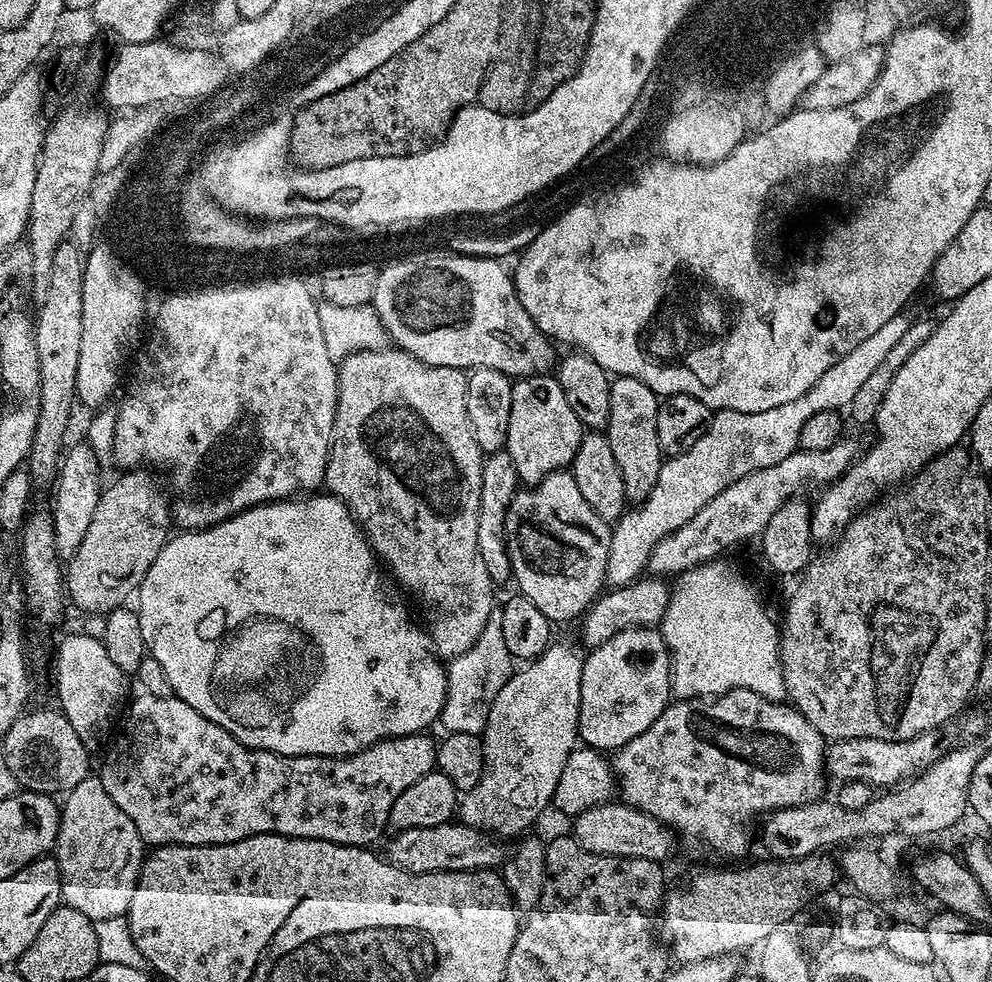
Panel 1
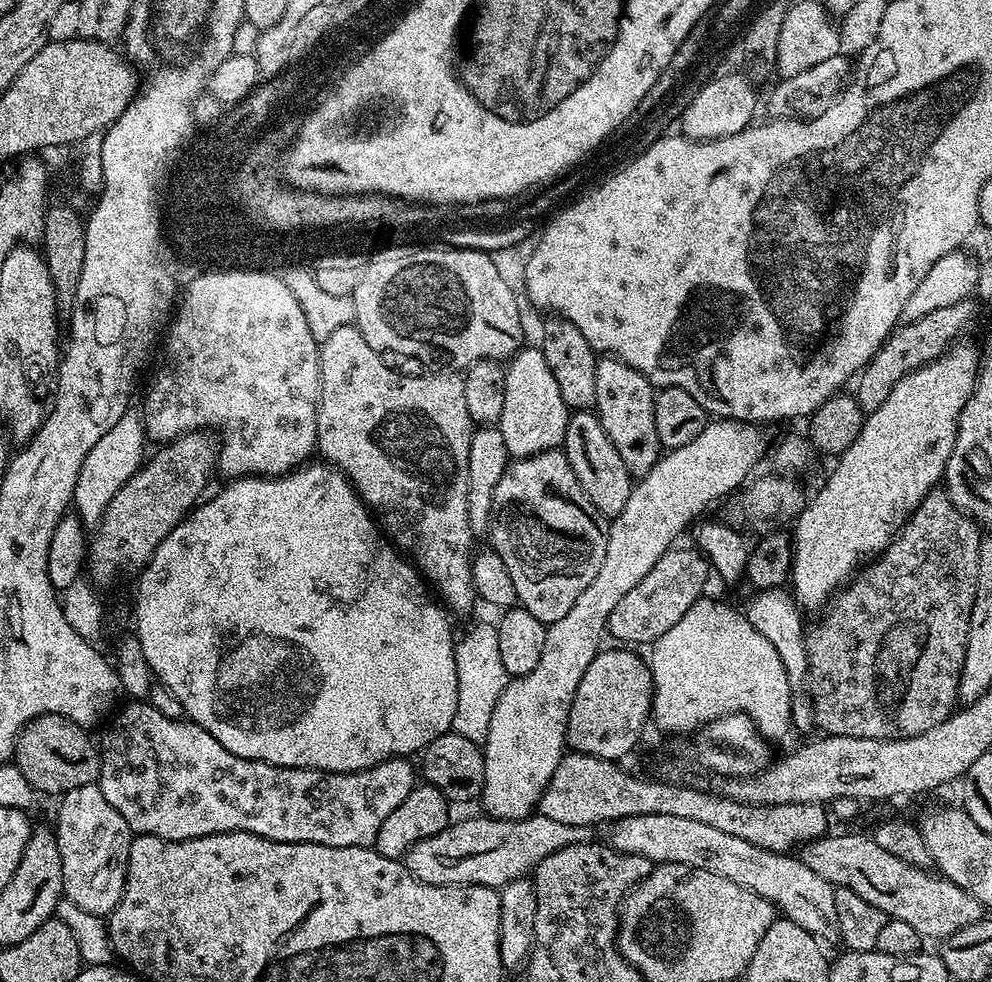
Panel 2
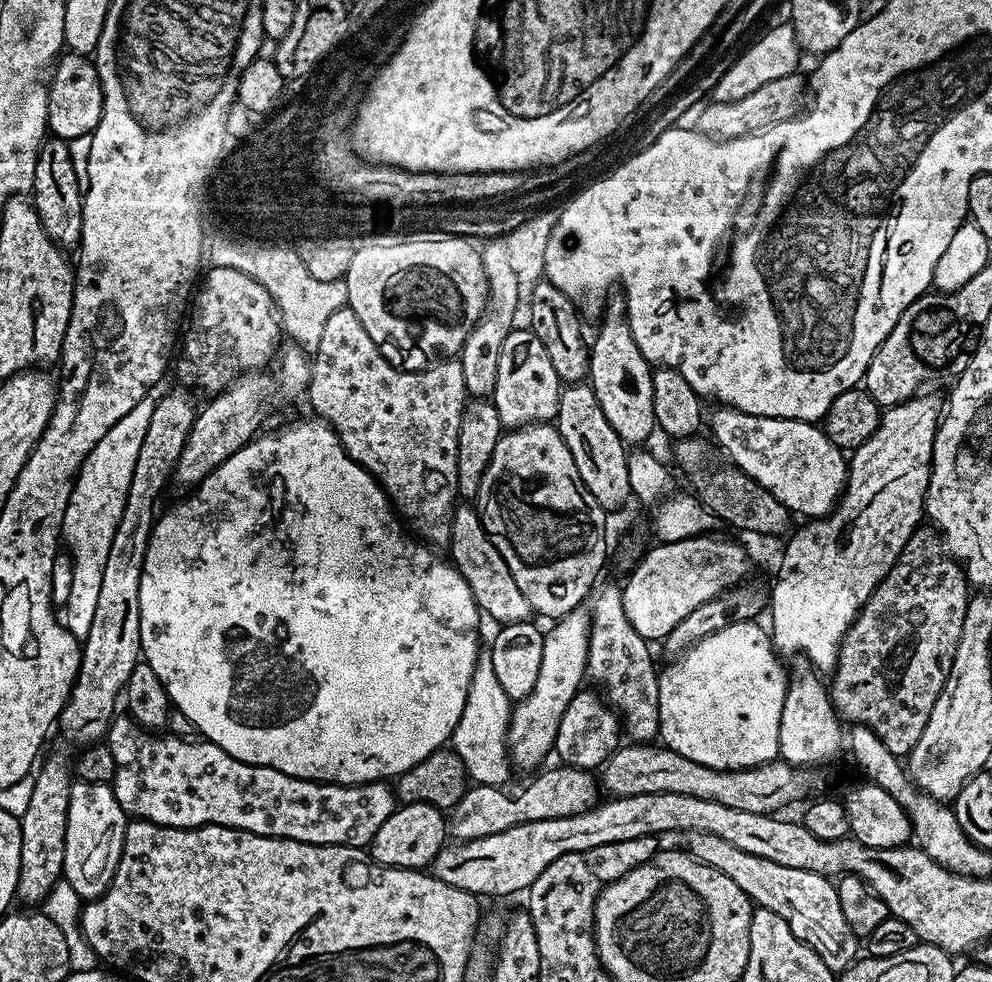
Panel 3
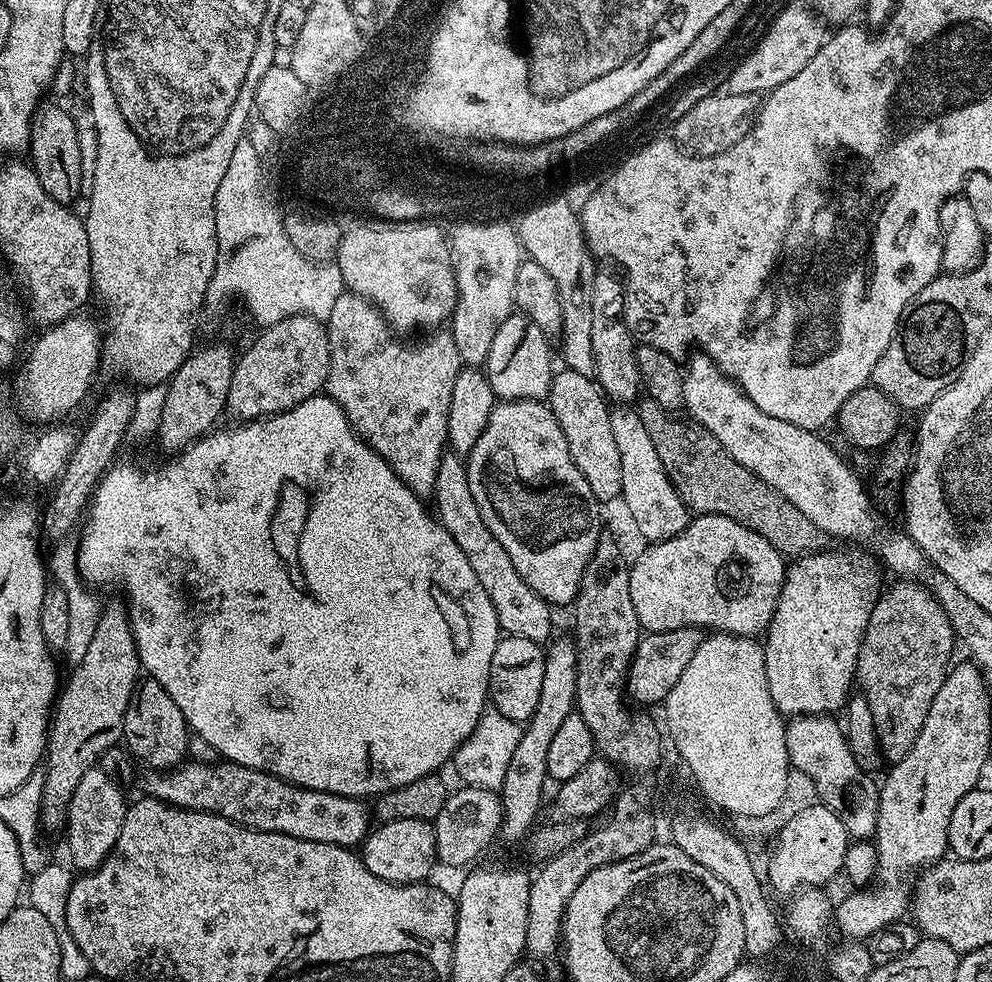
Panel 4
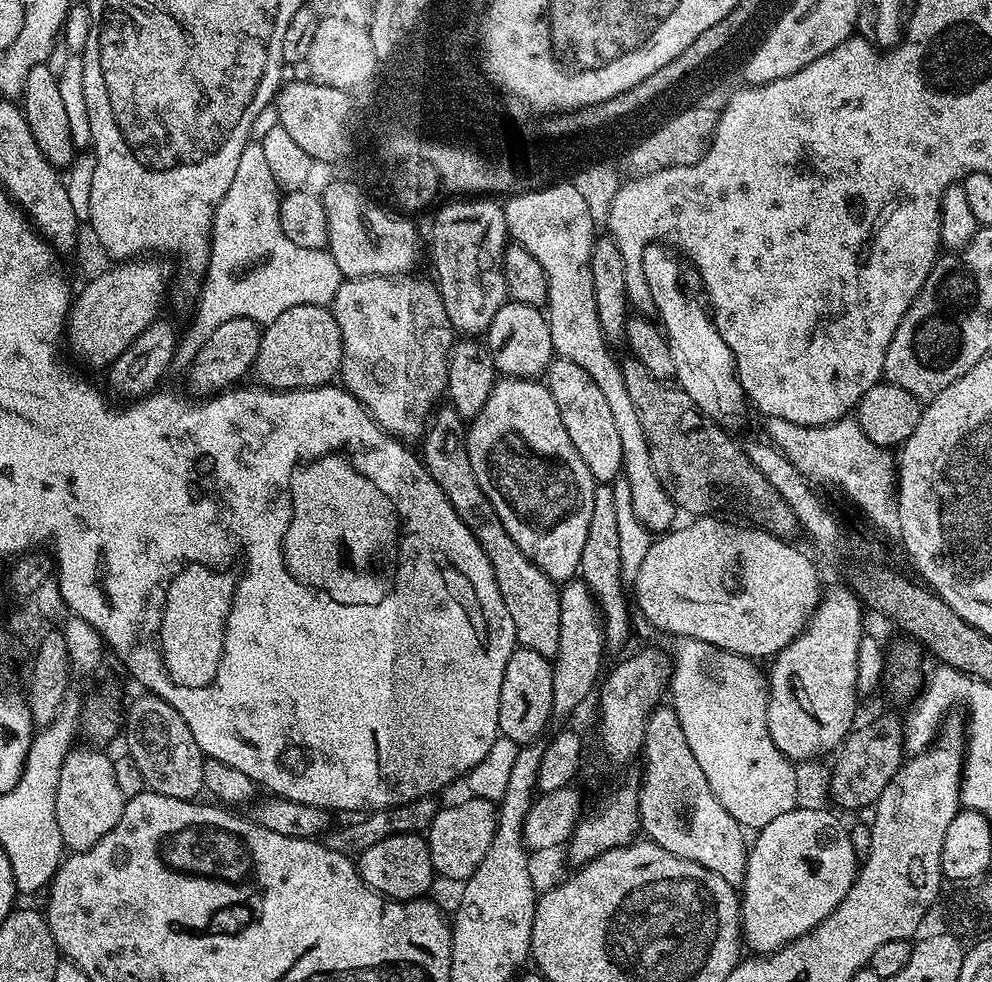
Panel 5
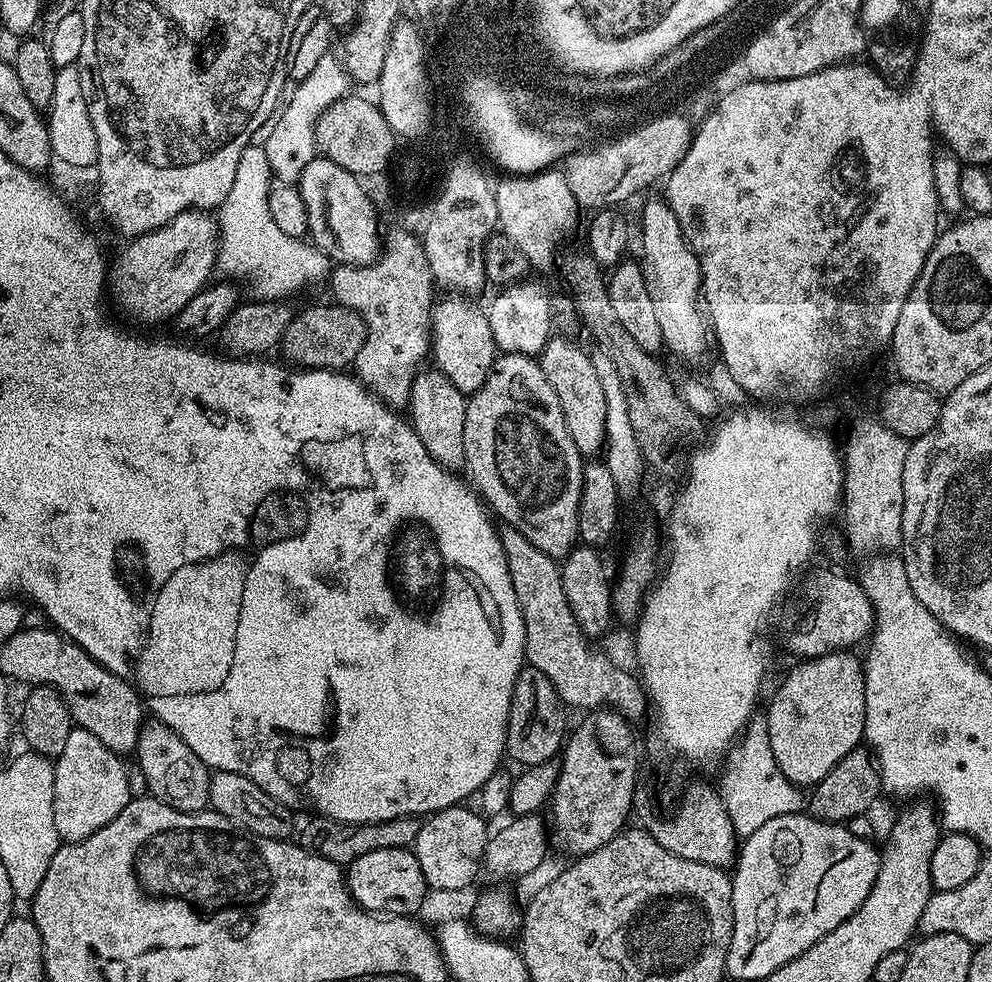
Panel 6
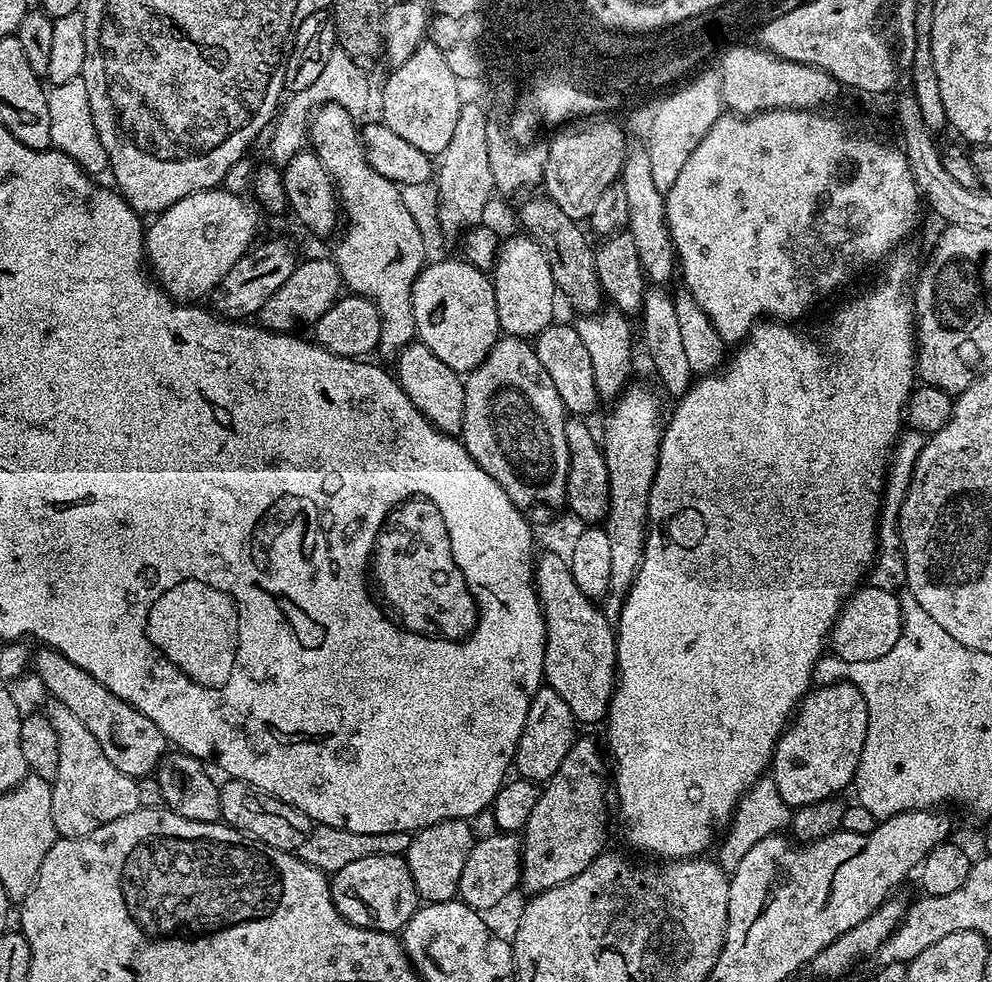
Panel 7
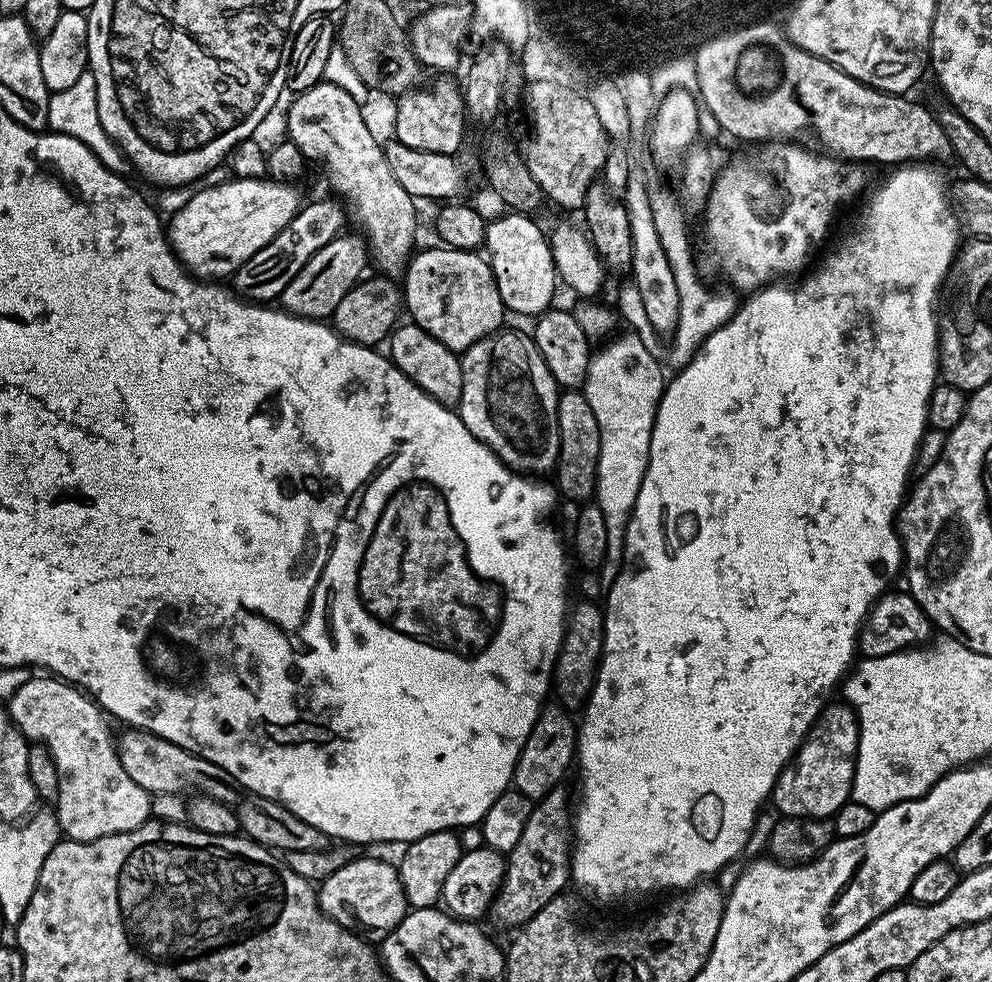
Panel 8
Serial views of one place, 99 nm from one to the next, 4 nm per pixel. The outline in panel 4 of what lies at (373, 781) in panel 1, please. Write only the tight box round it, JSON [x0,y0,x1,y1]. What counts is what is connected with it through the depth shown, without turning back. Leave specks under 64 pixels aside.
[143,762,370,849]

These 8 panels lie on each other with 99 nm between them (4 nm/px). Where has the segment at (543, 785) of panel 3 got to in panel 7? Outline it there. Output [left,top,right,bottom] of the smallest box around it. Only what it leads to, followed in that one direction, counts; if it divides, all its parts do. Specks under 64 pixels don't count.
[406,820,473,904]

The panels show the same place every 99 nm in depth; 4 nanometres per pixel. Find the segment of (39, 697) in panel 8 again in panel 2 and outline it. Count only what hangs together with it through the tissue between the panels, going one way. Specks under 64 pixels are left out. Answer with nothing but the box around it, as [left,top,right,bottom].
[54,783,134,917]

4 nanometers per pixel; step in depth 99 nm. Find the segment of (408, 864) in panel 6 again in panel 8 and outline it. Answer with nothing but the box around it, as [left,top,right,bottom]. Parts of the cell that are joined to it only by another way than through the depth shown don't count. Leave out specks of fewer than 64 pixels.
[319,856,410,942]

